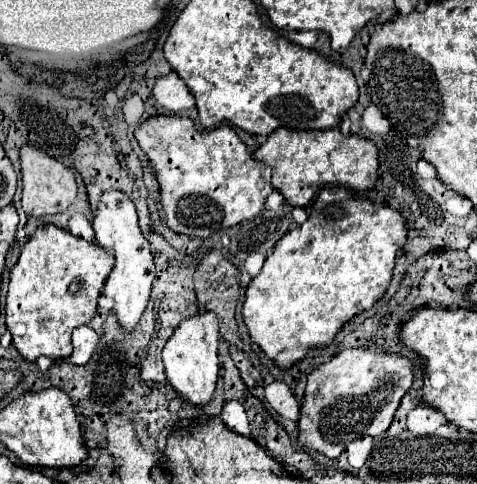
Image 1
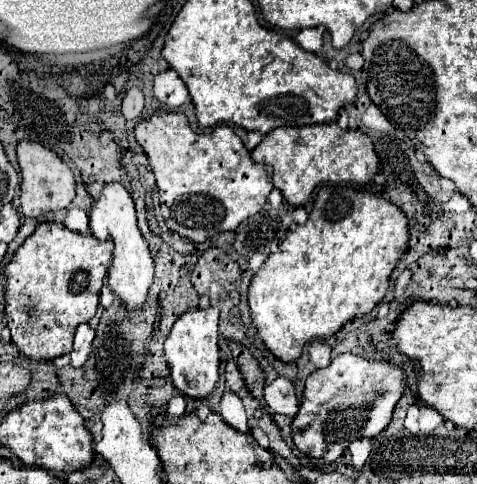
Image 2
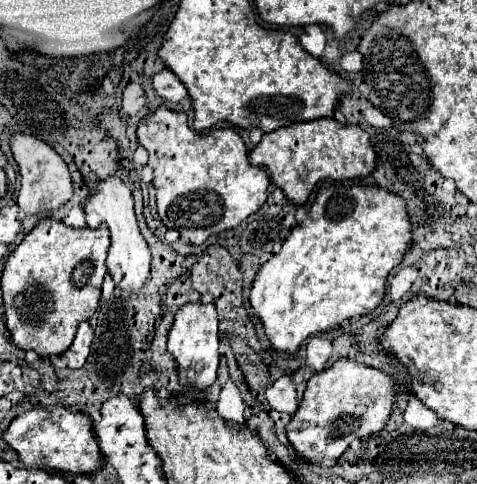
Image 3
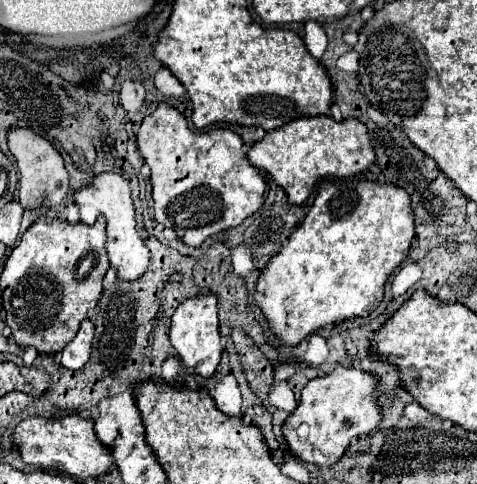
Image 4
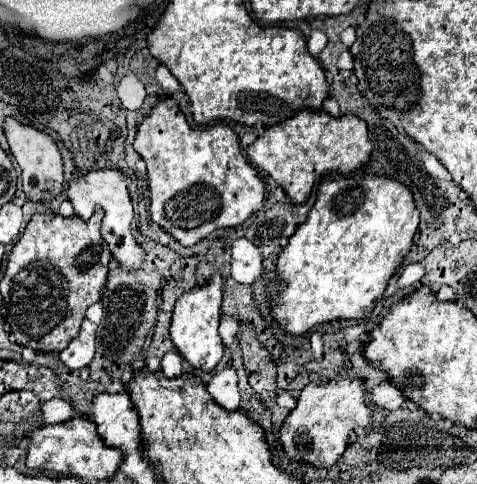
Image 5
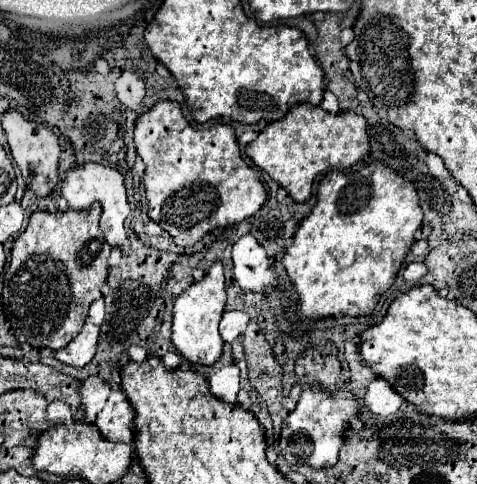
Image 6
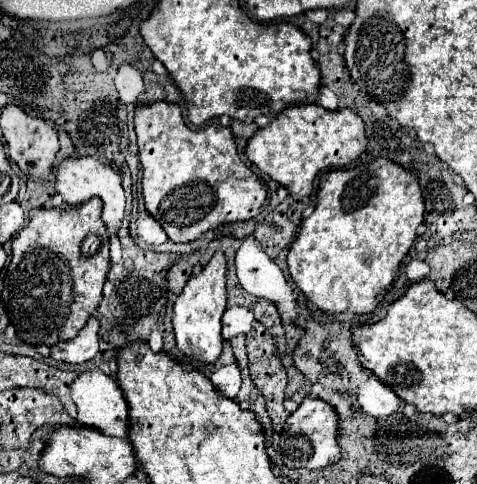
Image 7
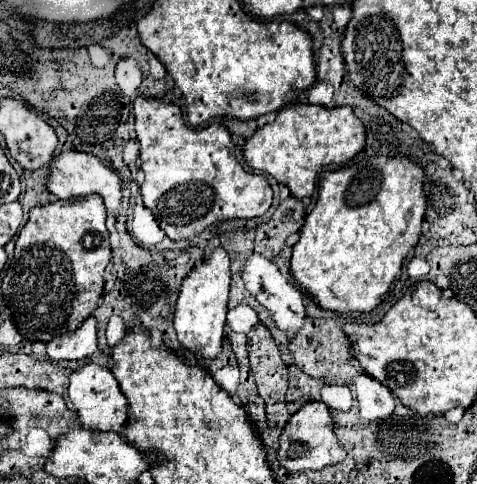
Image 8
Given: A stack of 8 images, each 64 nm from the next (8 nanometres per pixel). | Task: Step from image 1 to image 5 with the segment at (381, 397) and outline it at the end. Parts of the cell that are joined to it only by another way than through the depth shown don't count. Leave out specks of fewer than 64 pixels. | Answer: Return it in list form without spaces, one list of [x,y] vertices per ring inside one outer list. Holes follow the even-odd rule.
[[[338,376],[328,384],[306,384],[296,408],[288,414],[280,428],[280,442],[286,456],[314,468],[334,466],[348,446],[348,434],[358,426],[368,428],[372,422],[372,414],[364,398],[364,382],[352,376]]]

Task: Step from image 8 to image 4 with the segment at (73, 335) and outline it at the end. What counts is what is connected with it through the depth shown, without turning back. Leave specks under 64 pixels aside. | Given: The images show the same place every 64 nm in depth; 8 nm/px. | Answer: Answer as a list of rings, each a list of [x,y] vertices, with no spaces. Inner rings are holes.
[[[84,320],[76,338],[62,350],[62,366],[66,366],[68,370],[80,370],[90,360],[92,338],[94,324],[90,320]]]

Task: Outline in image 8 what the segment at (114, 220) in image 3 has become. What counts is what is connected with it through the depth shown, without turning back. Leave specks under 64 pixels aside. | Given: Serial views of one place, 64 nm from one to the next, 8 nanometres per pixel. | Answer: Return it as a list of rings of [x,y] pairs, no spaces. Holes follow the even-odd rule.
[[[66,150],[60,152],[54,162],[50,164],[48,176],[46,176],[46,188],[50,194],[54,194],[60,200],[72,200],[72,198],[82,198],[88,194],[100,194],[104,198],[104,204],[108,208],[110,214],[118,214],[120,212],[120,204],[122,204],[122,190],[120,190],[120,178],[118,174],[104,166],[100,158],[86,154],[86,152],[76,152],[76,150]]]

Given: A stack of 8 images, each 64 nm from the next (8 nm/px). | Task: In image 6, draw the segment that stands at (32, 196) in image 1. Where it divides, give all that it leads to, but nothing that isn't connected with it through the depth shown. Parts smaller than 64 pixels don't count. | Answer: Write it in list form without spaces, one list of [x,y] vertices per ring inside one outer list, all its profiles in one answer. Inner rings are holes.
[[[8,110],[2,118],[2,128],[6,132],[8,138],[8,146],[10,146],[10,154],[14,158],[14,162],[18,164],[22,178],[26,180],[26,184],[38,194],[38,196],[48,196],[52,194],[58,184],[58,156],[60,156],[60,144],[58,144],[58,136],[44,124],[36,124],[32,120],[26,120],[20,112],[16,110]]]

